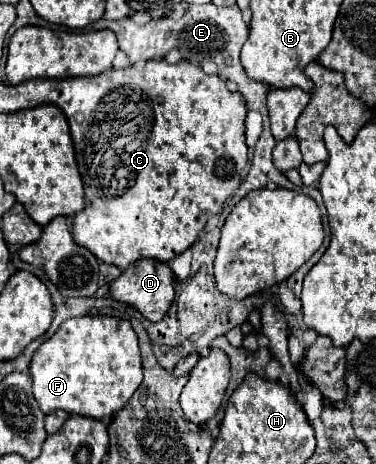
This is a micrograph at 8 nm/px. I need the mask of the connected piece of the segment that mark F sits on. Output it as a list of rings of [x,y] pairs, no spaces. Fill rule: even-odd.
[[[105,315],[71,317],[37,349],[29,373],[35,399],[45,415],[63,409],[99,421],[109,419],[125,407],[143,381],[137,335],[131,323],[123,319]]]

